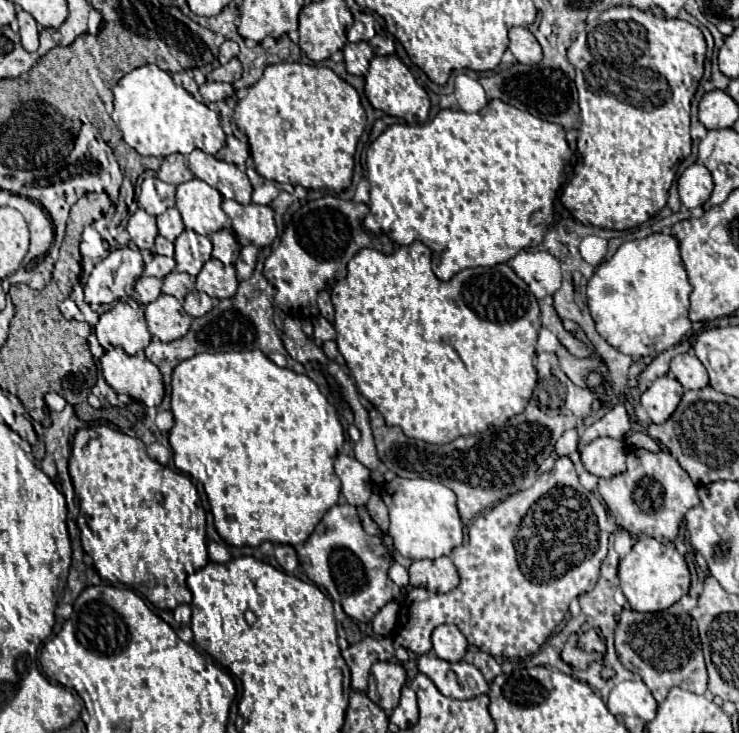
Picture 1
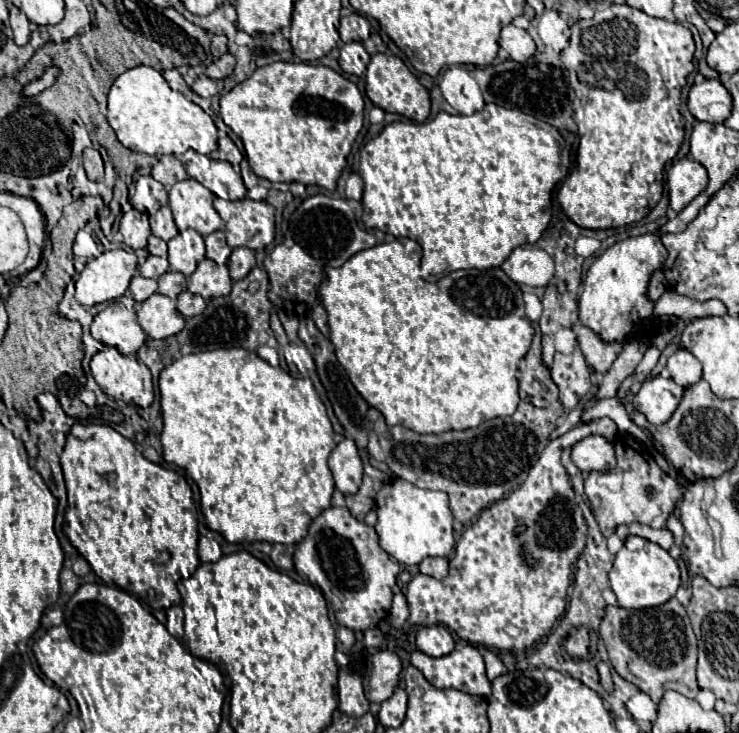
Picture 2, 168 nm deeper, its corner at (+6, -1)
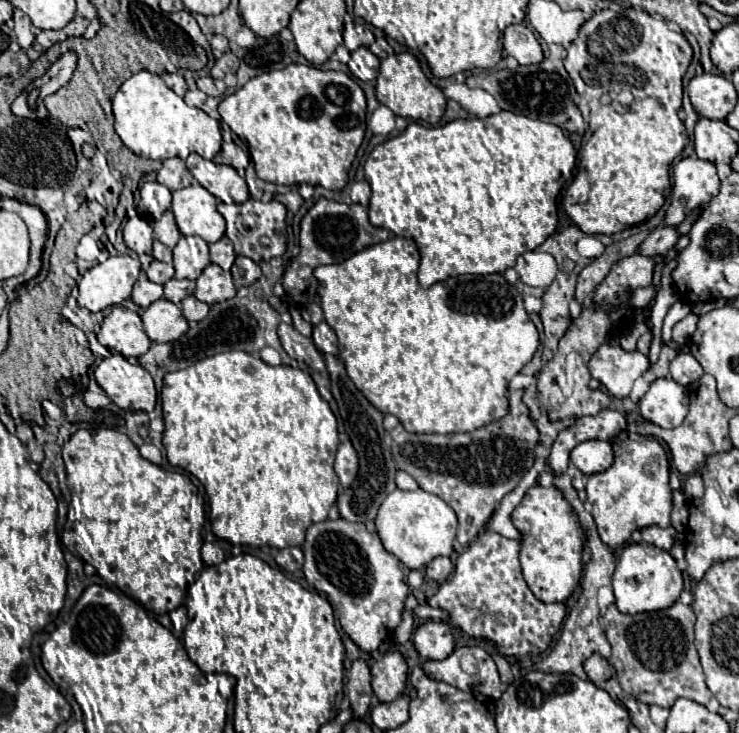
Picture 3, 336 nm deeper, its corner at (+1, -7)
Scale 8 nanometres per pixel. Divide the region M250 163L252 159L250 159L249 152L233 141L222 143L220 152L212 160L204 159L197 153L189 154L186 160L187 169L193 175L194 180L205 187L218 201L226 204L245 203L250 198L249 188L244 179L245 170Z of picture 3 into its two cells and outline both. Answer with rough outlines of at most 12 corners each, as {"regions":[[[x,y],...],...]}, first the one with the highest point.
{"regions":[[[233,141],[222,143],[212,160],[233,167],[240,177],[252,163],[249,152]],[[189,154],[187,169],[218,201],[245,203],[244,177],[229,165]]]}

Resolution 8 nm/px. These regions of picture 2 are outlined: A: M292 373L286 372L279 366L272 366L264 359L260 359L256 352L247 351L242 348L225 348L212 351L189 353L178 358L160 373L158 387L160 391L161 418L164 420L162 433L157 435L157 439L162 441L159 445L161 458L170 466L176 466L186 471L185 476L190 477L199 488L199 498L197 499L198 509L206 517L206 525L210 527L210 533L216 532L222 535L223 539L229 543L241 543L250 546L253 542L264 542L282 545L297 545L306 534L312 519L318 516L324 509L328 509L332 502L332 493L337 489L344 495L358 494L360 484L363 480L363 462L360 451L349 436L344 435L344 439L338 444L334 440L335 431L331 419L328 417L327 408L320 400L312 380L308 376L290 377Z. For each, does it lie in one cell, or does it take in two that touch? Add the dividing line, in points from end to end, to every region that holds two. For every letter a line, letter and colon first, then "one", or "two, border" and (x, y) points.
A: two, border (336, 443), (329, 452), (327, 459), (327, 467), (332, 475), (335, 488)

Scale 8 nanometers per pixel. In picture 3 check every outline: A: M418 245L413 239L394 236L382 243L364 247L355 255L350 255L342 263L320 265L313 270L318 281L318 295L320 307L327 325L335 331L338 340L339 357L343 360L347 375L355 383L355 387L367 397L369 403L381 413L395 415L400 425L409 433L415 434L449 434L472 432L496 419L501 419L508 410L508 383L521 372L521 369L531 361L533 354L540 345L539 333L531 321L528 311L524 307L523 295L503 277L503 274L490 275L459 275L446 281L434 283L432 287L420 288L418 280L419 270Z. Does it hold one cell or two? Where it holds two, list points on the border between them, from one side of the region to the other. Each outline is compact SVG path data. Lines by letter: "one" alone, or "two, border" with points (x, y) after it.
A: one

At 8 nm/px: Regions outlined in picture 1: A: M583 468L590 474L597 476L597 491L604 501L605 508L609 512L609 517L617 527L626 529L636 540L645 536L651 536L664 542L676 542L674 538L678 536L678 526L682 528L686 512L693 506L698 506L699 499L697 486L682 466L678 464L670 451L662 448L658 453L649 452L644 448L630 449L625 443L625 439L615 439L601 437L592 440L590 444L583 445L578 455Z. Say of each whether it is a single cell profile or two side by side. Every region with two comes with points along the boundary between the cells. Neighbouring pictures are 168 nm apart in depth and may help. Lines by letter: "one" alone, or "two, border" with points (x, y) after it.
A: two, border (628, 448), (624, 461), (625, 470), (611, 477), (601, 477), (599, 479)

